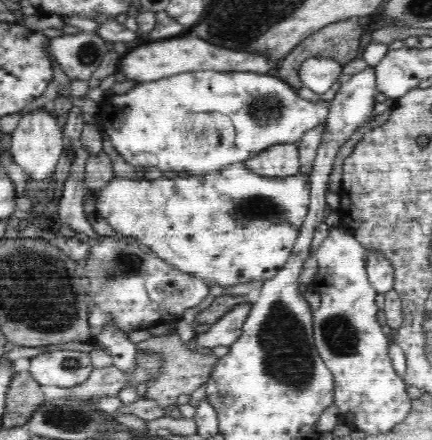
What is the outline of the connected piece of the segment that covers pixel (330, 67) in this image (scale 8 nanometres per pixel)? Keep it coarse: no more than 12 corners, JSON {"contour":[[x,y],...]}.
{"contour":[[311,57],[298,75],[302,85],[322,95],[341,74],[339,61]]}

